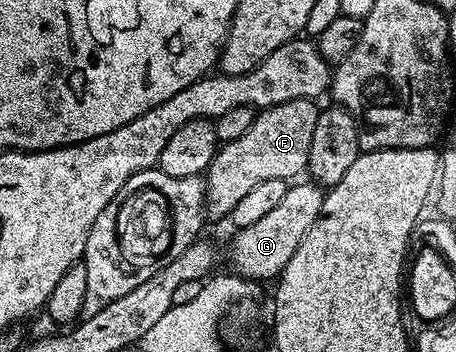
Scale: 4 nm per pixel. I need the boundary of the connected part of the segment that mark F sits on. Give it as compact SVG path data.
M298 97L289 103L274 105L268 109L258 110L253 119L253 127L241 135L241 139L233 139L220 144L215 152L215 158L209 163L205 174L205 213L208 218L230 218L233 207L243 198L254 185L265 183L268 179L295 179L306 170L309 159L309 147L313 143L313 131L317 127L317 119L321 112L320 106L314 100Z

